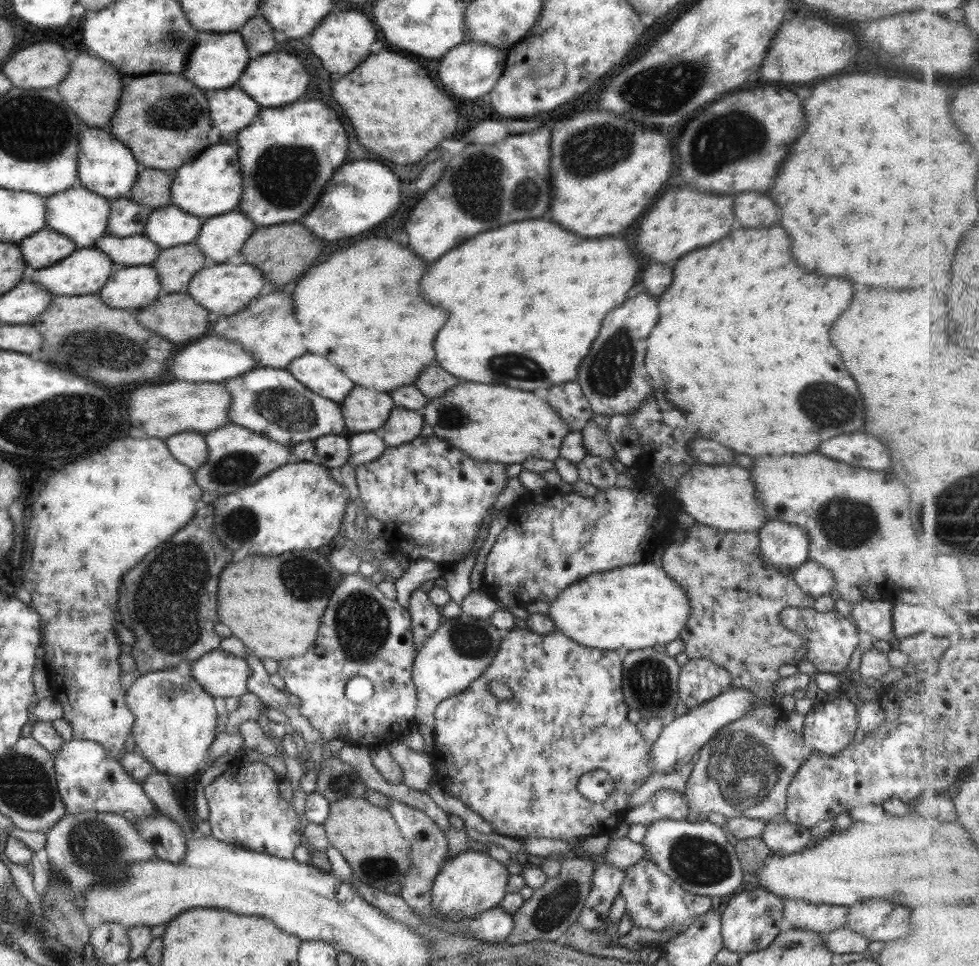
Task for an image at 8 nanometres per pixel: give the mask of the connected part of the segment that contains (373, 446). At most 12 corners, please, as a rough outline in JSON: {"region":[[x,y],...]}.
{"region":[[374,432],[350,434],[346,464],[377,460],[387,447]]}

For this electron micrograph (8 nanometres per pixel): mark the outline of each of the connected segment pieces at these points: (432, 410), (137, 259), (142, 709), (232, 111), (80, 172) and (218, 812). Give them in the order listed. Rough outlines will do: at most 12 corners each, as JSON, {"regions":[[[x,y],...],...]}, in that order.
{"regions":[[[457,384],[420,415],[473,460],[555,460],[570,430],[531,392]],[[142,235],[103,236],[92,248],[115,267],[150,266],[159,252]],[[175,669],[124,694],[135,749],[165,776],[197,771],[213,698]],[[237,86],[208,93],[213,134],[245,128],[260,106]],[[107,130],[79,132],[76,180],[107,200],[127,198],[139,169]],[[235,754],[204,787],[210,836],[291,859],[299,817],[281,780]]]}

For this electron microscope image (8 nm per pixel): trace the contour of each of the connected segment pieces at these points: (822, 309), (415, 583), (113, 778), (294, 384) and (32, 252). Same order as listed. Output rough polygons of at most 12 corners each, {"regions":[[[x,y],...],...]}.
{"regions":[[[783,228],[685,254],[647,338],[699,438],[807,454],[863,422],[851,282]],[[431,560],[409,562],[393,582],[396,601],[407,609],[411,592],[444,571]],[[89,740],[53,755],[66,814],[157,810],[117,759]],[[286,369],[221,383],[228,422],[293,446],[337,435],[338,403]],[[43,226],[17,244],[33,270],[57,264],[76,250]]]}

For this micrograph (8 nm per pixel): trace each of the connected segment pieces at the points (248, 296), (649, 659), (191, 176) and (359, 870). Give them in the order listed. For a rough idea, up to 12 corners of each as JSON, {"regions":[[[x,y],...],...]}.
{"regions":[[[237,260],[208,263],[183,293],[229,316],[255,299],[261,273]],[[628,651],[622,697],[642,719],[672,717],[680,666],[664,652]],[[236,145],[173,170],[170,204],[201,219],[237,210]],[[328,803],[328,845],[367,886],[410,867],[410,844],[387,809]]]}

